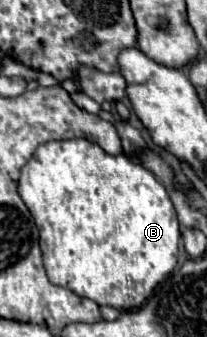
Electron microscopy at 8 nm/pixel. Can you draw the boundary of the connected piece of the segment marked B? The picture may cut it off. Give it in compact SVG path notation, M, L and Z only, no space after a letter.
M83 138L41 144L21 168L19 196L39 228L49 280L99 306L113 306L117 310L139 308L153 288L177 266L181 232L173 202L165 186L145 166L133 164L125 154L111 156L99 144Z

